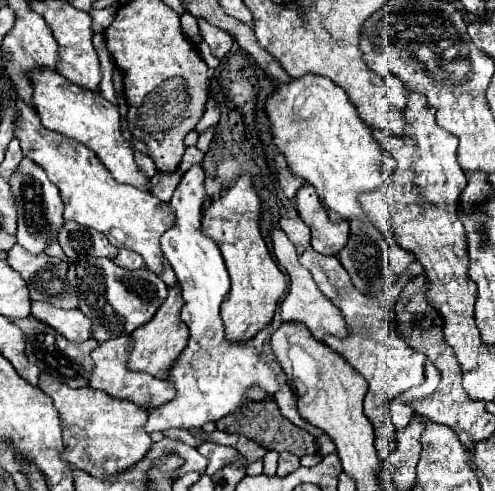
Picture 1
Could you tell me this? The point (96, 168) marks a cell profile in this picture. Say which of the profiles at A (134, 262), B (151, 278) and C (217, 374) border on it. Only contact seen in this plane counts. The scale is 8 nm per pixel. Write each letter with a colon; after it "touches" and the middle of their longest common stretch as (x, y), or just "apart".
A: touches (135, 252)
B: touches (152, 270)
C: touches (167, 229)

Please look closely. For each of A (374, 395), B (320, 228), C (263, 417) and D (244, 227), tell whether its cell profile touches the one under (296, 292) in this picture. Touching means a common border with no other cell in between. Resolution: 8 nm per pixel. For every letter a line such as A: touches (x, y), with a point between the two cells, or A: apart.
A: touches (328, 299)
B: apart
C: apart
D: touches (285, 275)

